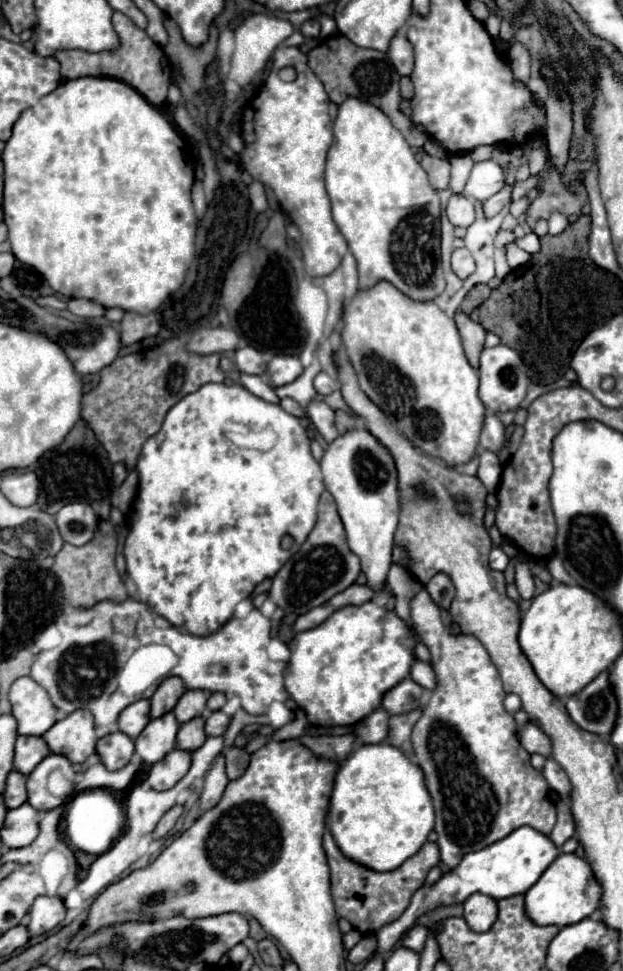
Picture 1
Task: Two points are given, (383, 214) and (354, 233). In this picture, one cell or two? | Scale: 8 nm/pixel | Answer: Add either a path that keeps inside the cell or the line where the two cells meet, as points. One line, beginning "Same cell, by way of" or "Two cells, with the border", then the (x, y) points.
Same cell, by way of (365, 219)

